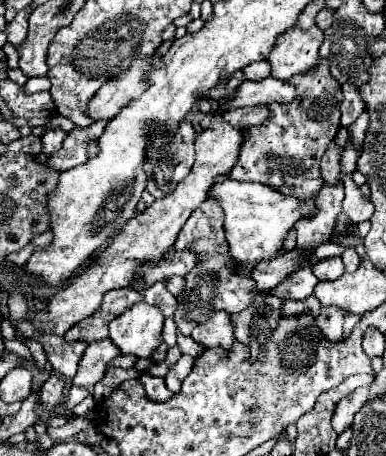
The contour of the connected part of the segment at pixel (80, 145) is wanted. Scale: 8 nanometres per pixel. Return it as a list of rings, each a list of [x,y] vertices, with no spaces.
[[[96,122],[86,128],[76,126],[72,132],[68,132],[62,150],[58,150],[52,158],[46,160],[46,166],[54,172],[62,172],[82,164],[88,158],[88,144],[96,140],[100,132],[104,132],[104,126],[106,122]]]

